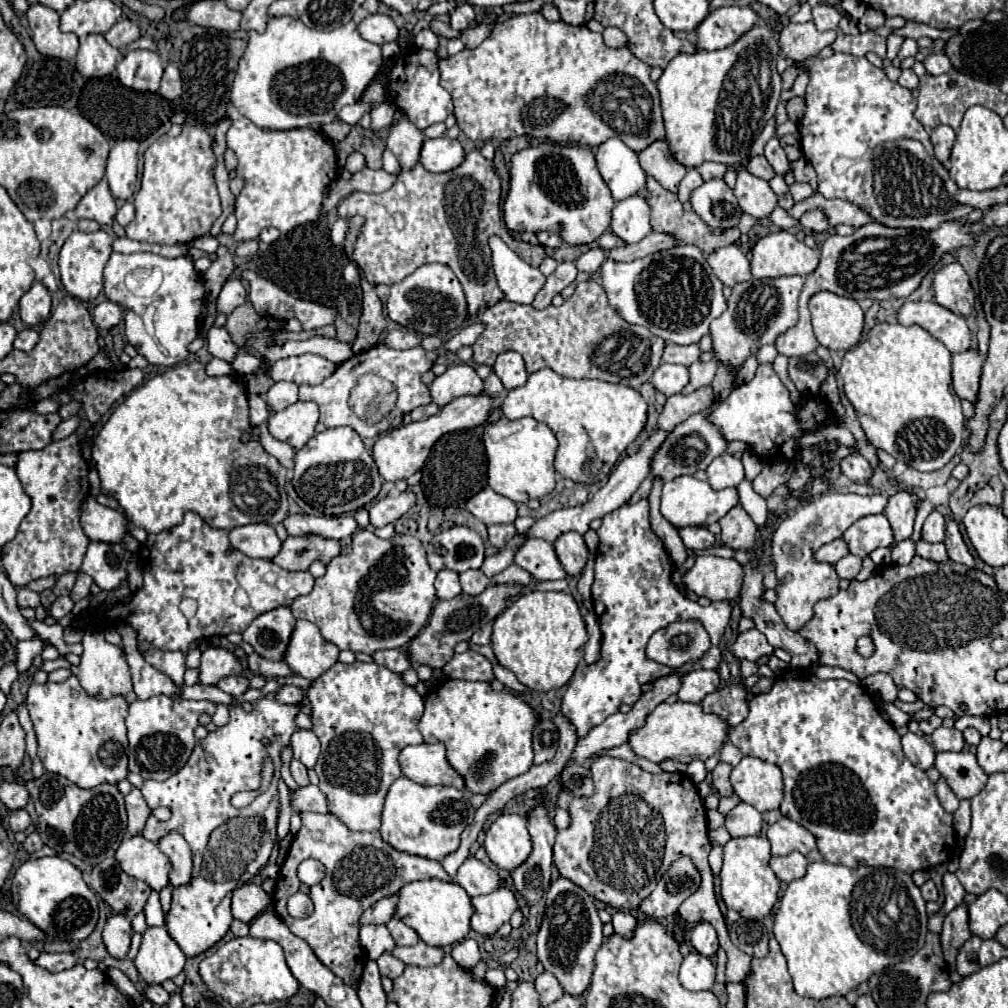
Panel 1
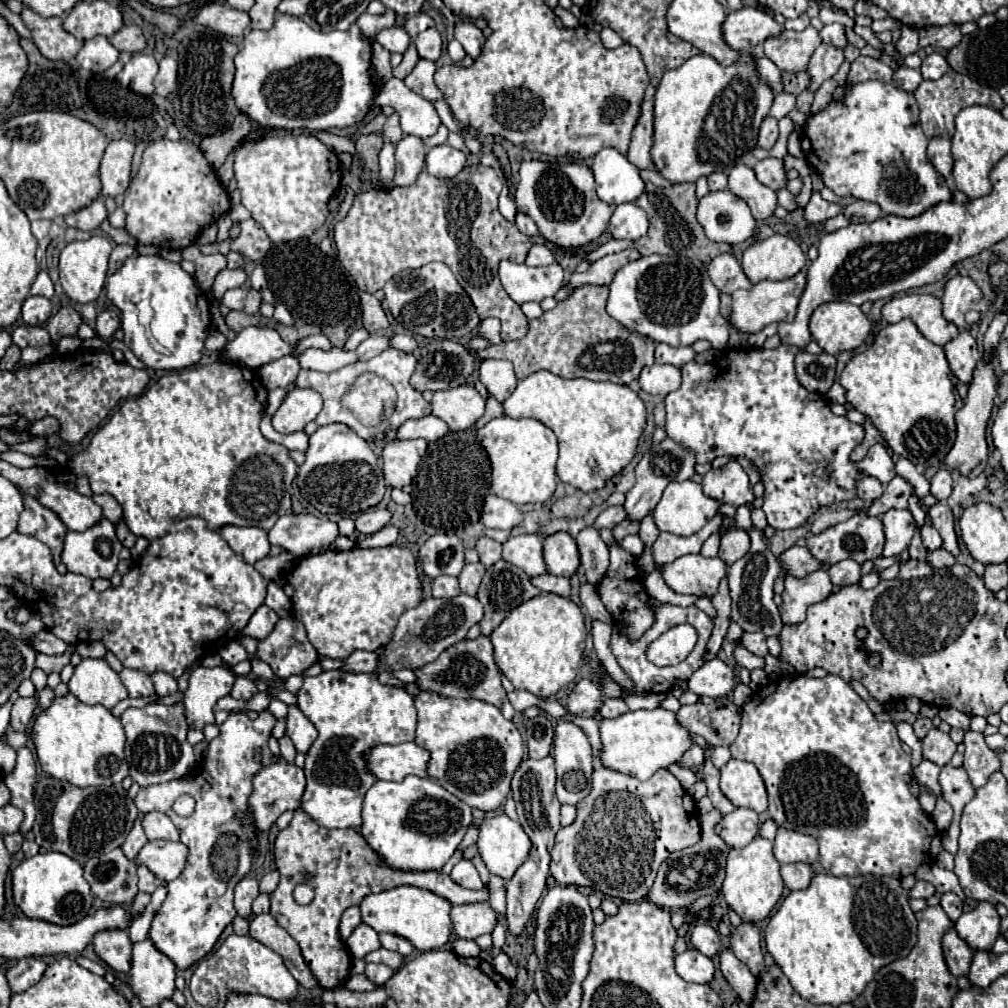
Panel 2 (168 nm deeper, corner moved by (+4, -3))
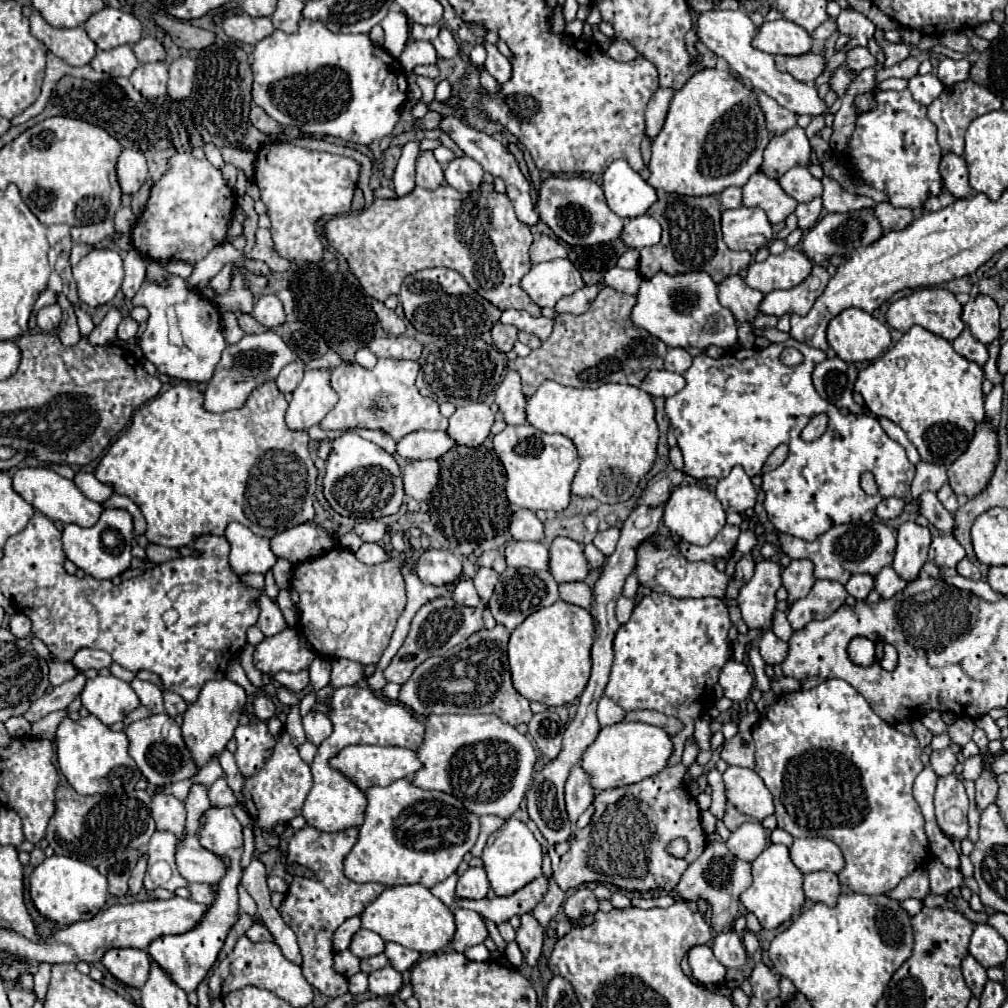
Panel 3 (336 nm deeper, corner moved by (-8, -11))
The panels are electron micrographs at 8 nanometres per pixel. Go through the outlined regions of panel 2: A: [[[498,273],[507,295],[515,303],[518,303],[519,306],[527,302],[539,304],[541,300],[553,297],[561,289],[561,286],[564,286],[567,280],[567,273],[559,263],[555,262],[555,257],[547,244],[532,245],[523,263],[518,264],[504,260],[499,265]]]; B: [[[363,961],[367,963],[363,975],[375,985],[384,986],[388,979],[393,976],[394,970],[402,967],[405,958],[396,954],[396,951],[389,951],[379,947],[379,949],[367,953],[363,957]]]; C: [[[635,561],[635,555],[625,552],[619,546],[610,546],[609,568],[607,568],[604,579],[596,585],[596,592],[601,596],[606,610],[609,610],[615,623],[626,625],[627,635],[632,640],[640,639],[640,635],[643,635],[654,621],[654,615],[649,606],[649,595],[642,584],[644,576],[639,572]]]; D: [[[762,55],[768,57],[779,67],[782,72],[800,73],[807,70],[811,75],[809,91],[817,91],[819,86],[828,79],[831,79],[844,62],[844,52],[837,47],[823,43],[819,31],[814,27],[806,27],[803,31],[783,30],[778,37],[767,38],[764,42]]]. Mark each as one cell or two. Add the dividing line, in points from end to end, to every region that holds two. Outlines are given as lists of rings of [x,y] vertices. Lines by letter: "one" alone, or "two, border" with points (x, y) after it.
A: two, border (554, 262), (539, 266), (524, 263)
B: two, border (367, 963), (387, 964), (394, 969)
C: one
D: two, border (821, 41), (812, 52), (807, 63), (807, 69)

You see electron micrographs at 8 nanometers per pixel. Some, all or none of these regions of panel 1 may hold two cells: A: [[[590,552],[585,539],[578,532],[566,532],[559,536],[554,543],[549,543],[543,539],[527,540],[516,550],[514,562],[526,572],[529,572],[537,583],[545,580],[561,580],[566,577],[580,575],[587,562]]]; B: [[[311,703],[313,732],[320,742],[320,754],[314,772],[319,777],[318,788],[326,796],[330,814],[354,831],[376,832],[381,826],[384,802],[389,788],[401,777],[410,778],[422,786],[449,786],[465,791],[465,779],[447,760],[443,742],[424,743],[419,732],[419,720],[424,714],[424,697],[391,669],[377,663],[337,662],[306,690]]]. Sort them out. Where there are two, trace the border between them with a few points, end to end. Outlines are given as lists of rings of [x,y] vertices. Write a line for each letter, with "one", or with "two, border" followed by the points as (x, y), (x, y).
A: two, border (553, 543), (552, 546), (556, 557), (568, 575)
B: two, border (423, 743), (407, 745), (398, 754), (398, 761), (403, 776)

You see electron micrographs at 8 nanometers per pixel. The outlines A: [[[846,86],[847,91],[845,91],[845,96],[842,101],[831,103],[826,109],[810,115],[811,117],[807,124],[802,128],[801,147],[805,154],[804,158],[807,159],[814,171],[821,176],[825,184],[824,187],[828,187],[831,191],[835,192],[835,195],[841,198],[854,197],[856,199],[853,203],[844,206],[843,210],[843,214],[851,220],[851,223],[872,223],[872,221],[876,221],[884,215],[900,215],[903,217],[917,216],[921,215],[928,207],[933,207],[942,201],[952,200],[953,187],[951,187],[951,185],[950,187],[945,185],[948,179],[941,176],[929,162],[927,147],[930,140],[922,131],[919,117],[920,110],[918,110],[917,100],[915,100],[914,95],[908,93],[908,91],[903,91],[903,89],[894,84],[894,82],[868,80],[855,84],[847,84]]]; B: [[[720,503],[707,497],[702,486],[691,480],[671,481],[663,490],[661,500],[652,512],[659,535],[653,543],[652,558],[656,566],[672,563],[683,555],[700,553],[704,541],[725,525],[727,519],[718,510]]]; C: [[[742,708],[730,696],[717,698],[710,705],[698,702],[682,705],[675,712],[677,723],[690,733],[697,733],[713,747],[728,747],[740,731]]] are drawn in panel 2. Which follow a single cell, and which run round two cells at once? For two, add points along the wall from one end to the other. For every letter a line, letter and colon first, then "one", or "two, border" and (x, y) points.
A: two, border (856, 200), (876, 202), (884, 214)
B: two, border (717, 511), (699, 530), (688, 536), (679, 536), (667, 531), (660, 532)
C: one

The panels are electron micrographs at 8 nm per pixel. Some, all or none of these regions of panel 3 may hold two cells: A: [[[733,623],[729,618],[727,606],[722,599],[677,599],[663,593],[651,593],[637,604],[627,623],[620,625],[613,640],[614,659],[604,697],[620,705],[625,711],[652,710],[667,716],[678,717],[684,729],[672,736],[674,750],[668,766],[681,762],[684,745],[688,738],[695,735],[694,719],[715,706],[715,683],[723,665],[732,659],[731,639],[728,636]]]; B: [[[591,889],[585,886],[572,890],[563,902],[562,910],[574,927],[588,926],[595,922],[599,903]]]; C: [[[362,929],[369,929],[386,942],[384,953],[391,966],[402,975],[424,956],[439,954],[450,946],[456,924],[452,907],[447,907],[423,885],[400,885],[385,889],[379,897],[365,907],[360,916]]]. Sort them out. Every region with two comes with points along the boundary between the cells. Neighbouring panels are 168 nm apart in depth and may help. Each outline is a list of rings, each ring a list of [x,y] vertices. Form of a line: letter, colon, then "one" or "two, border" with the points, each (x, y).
A: one
B: one
C: two, border (386, 942), (398, 942), (403, 946), (417, 950), (423, 956)

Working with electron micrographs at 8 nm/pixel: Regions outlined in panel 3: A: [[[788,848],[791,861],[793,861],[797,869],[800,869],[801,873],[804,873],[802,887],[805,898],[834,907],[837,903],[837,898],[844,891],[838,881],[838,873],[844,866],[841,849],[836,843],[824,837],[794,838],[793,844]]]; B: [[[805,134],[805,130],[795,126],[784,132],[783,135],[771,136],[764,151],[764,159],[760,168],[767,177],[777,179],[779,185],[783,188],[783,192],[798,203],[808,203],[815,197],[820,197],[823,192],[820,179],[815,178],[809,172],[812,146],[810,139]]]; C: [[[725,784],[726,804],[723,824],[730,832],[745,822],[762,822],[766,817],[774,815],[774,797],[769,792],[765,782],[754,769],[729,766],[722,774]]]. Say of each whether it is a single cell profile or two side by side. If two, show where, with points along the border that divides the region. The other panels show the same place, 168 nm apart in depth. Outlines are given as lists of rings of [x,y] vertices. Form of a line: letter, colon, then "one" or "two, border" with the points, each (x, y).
A: two, border (804, 874), (815, 870), (828, 870), (837, 874)
B: two, border (808, 168), (802, 165), (794, 165), (777, 179)
C: two, border (726, 802), (731, 802), (741, 812), (757, 820)

